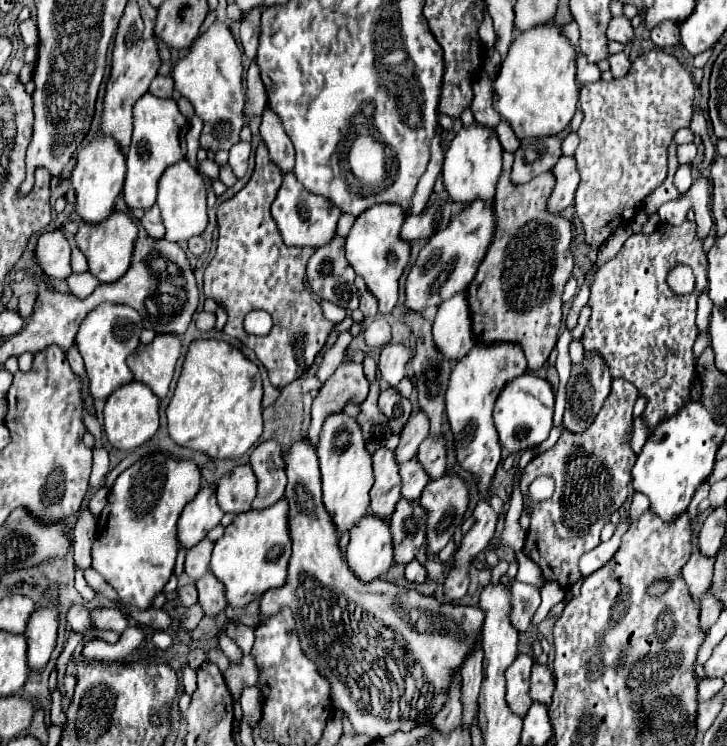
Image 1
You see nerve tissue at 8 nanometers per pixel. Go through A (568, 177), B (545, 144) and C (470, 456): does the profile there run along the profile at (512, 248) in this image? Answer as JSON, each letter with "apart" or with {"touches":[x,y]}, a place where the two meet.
{"A":{"touches":[550,194]},"B":{"touches":[523,182]},"C":{"touches":[510,342]}}

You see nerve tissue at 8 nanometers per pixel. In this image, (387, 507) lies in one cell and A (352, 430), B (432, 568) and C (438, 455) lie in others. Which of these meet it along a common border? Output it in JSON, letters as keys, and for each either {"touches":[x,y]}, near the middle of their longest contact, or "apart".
{"A":{"touches":[373,482]},"B":"apart","C":"apart"}

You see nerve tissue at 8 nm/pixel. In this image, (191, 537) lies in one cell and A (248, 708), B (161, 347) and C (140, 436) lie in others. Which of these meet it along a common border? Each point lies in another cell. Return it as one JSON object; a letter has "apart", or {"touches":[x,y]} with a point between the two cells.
{"A":"apart","B":"apart","C":"apart"}

